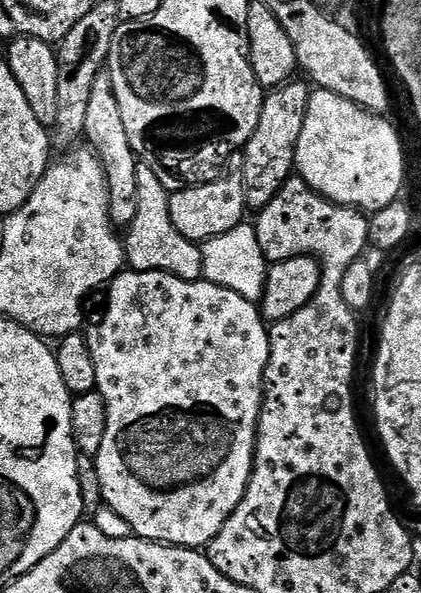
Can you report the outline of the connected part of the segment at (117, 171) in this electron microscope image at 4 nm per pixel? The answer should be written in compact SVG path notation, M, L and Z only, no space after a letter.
M110 71L97 74L93 81L93 94L85 117L85 140L103 163L107 175L111 223L116 226L131 224L133 214L137 214L137 157L133 146L129 146L129 134L125 134L125 122L121 119L121 106L117 106Z

